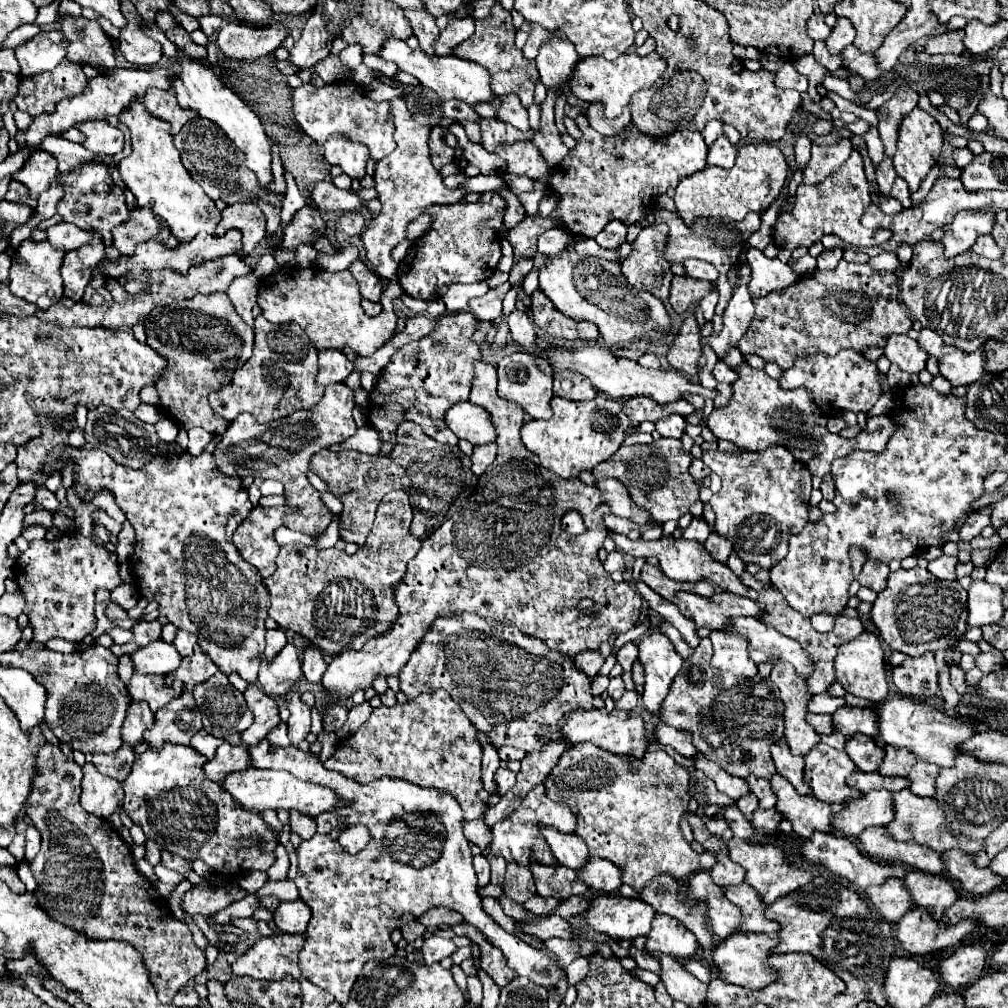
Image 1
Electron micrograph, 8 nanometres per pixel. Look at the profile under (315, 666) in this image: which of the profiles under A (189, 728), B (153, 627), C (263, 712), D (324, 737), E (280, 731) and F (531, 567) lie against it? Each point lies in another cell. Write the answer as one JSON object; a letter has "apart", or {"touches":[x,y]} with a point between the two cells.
{"A":"apart","B":"apart","C":"apart","D":"apart","E":"apart","F":{"touches":[323,674]}}

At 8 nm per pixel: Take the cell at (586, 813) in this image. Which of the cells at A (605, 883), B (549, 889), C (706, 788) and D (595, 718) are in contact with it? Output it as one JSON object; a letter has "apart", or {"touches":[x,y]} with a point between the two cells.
{"A":{"touches":[611,863]},"B":"apart","C":{"touches":[687,786]},"D":{"touches":[605,749]}}

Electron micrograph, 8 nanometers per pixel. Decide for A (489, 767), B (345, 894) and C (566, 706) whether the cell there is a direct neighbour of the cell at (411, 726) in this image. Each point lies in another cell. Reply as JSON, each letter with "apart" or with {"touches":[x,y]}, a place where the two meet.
{"A":{"touches":[481,760]},"B":{"touches":[402,780]},"C":{"touches":[454,700]}}

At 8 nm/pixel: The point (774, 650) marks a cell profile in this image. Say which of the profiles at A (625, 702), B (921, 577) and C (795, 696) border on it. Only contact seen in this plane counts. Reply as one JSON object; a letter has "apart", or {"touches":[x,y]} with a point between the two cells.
{"A":"apart","B":"apart","C":{"touches":[791,667]}}

